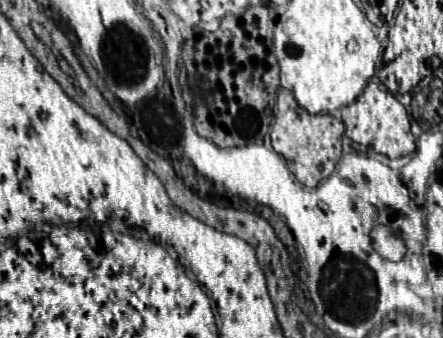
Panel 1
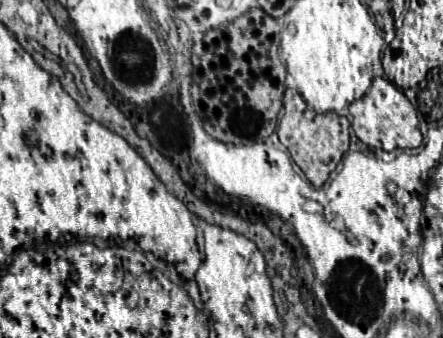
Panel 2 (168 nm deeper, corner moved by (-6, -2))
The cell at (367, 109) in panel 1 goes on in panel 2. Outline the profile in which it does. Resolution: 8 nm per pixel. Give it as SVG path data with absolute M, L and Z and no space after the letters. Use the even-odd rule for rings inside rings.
M376 78L372 82L372 88L348 108L352 118L352 128L356 136L368 144L370 148L376 148L376 140L382 144L386 152L392 150L406 150L406 148L418 148L422 144L422 134L418 130L418 116L414 106L408 102L408 98L386 78Z

